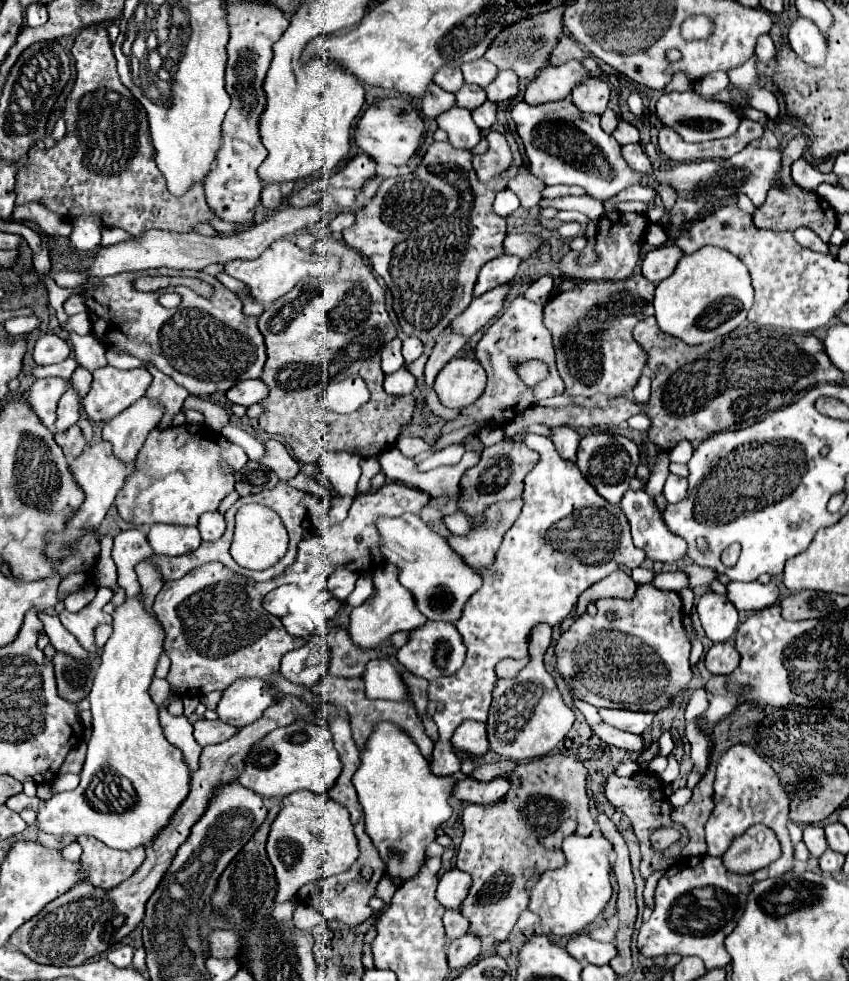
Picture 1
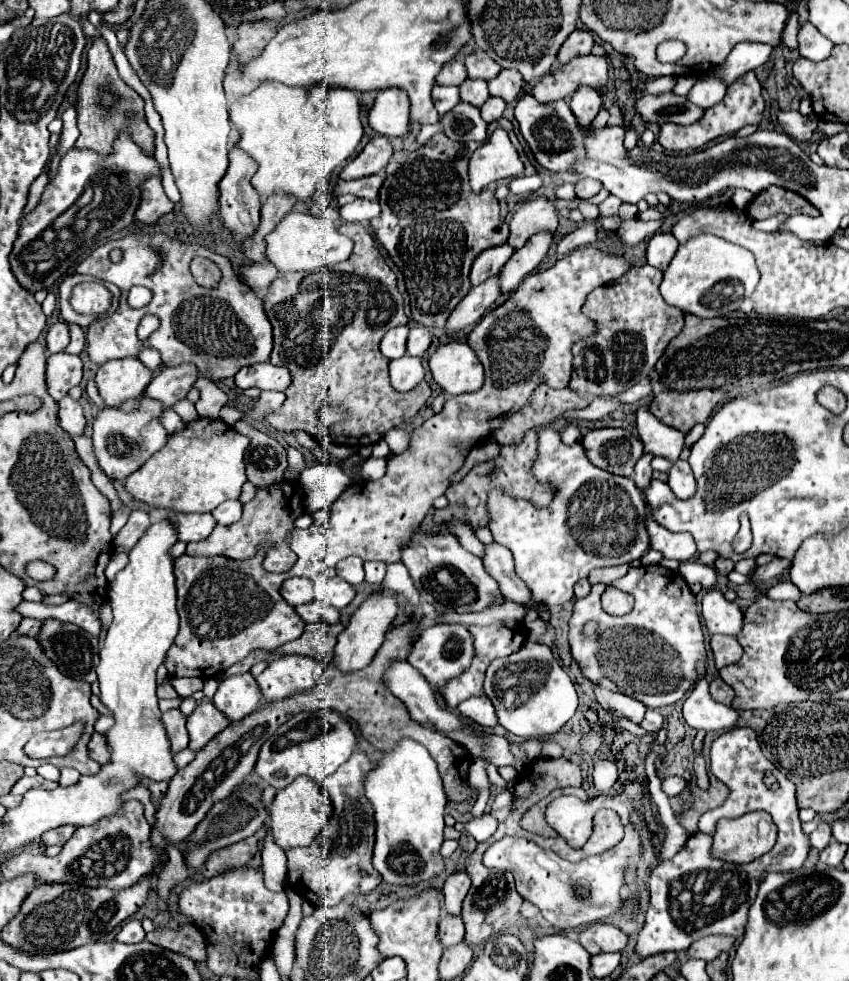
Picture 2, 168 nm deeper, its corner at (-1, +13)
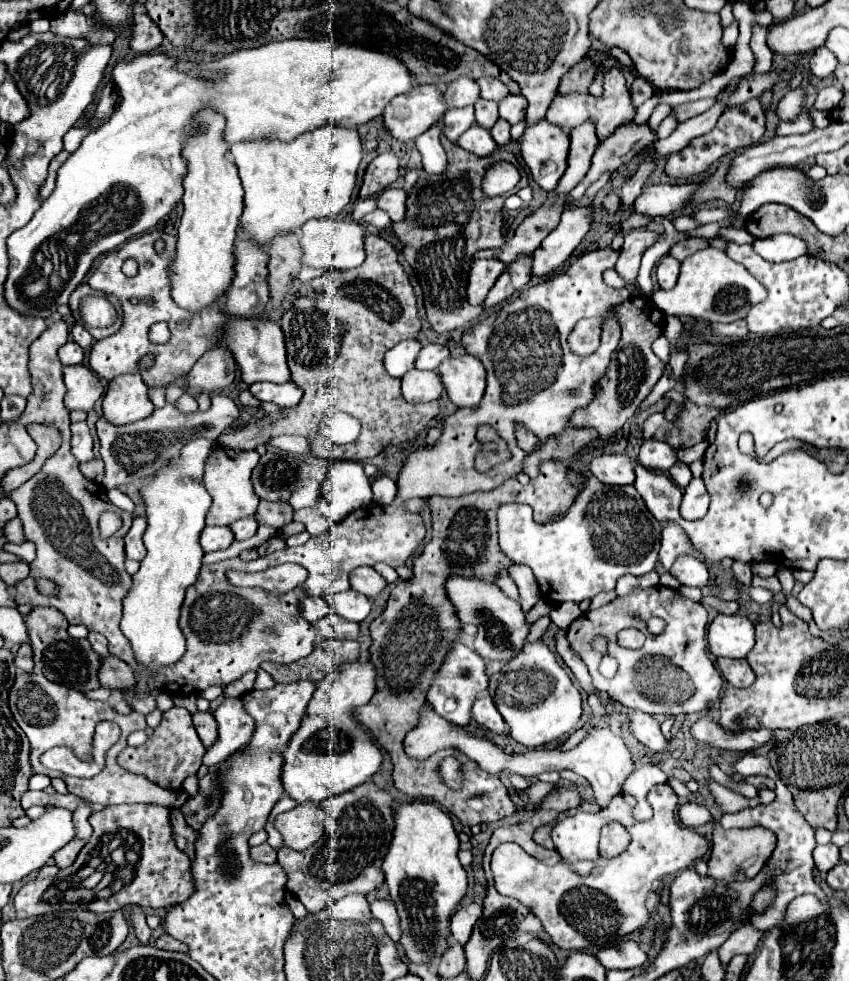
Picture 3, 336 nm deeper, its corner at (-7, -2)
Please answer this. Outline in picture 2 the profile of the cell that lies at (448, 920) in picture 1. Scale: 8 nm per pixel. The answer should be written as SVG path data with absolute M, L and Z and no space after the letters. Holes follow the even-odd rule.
M444 917L440 921L440 929L438 929L438 939L444 947L452 947L458 945L464 937L464 923L460 917Z

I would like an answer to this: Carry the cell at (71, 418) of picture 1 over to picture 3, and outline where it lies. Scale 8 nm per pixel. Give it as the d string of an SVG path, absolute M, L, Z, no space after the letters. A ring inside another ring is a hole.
M72 422L70 424L72 430L72 454L80 460L80 462L88 462L94 458L92 452L92 436L88 432L86 422Z

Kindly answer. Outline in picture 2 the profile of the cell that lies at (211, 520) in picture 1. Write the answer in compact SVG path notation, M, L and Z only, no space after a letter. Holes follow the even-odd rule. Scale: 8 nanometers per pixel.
M224 501L224 505L218 505L212 511L212 515L220 525L232 525L232 523L240 521L240 517L242 517L242 503L240 501Z

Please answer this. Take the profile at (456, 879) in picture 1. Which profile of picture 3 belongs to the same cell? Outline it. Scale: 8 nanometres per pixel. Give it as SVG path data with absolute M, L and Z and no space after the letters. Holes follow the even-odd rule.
M470 902L470 904L464 904L460 906L454 916L450 918L450 930L452 930L452 936L460 942L460 944L466 944L468 938L470 938L470 932L472 932L472 926L476 924L476 920L482 916L482 906L476 904L476 902Z

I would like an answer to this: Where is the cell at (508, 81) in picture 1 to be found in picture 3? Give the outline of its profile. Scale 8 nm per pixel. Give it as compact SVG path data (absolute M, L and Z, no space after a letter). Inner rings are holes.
M508 94L504 100L500 100L500 116L506 118L510 124L520 122L526 116L526 98L520 94Z

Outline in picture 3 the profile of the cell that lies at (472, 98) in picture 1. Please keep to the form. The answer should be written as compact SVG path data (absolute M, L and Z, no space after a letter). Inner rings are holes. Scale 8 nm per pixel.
M478 100L478 104L474 104L476 108L476 122L482 128L492 128L494 122L498 120L498 104L492 100Z

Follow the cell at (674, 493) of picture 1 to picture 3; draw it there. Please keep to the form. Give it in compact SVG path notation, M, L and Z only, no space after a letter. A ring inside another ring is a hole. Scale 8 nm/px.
M692 478L688 488L684 490L684 498L680 504L680 514L686 520L700 520L708 510L708 492L702 478Z

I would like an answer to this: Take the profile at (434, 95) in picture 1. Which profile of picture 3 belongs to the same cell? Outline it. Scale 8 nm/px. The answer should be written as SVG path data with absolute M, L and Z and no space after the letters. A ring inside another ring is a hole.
M448 108L442 116L442 124L444 136L448 140L458 140L458 136L474 124L474 108Z

